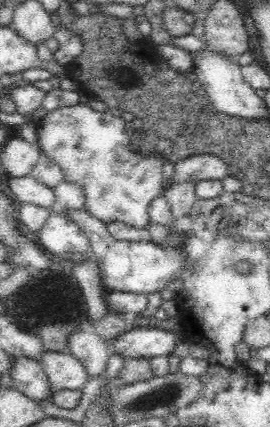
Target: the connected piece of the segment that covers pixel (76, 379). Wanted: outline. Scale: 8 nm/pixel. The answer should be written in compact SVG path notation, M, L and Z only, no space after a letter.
M46 351L39 361L51 391L81 390L89 381L83 363L68 351Z

